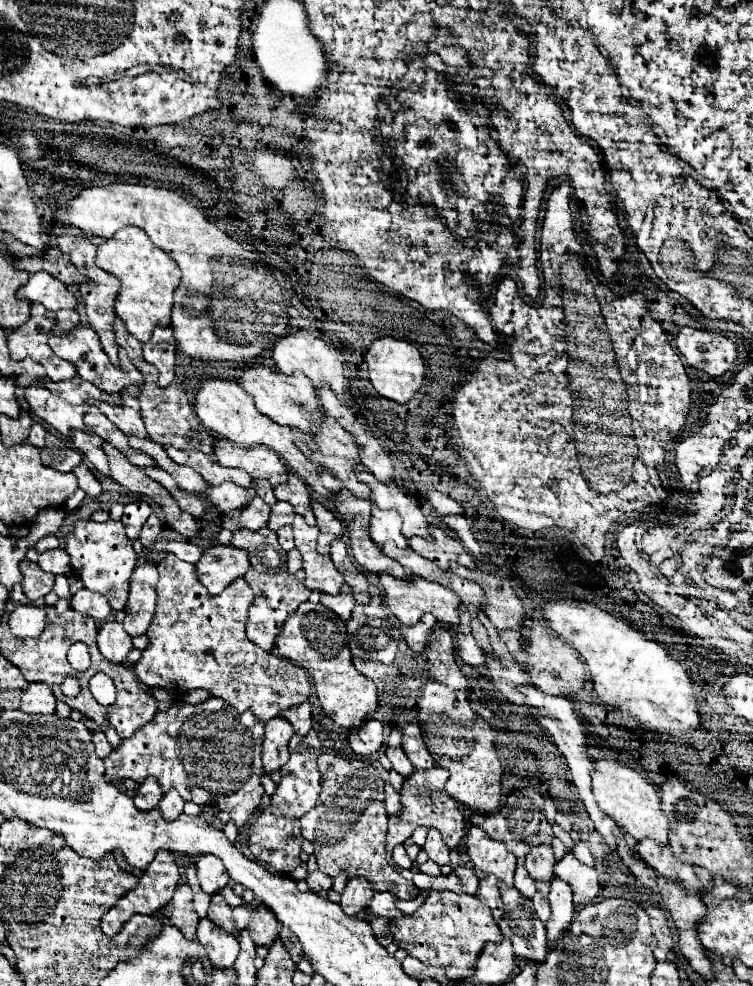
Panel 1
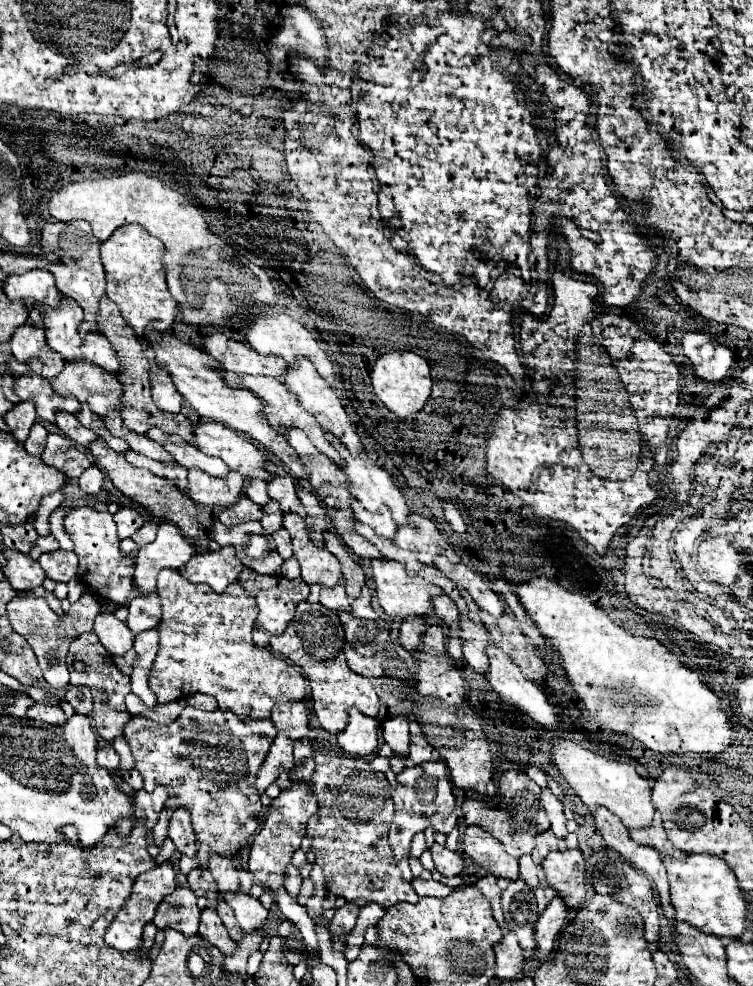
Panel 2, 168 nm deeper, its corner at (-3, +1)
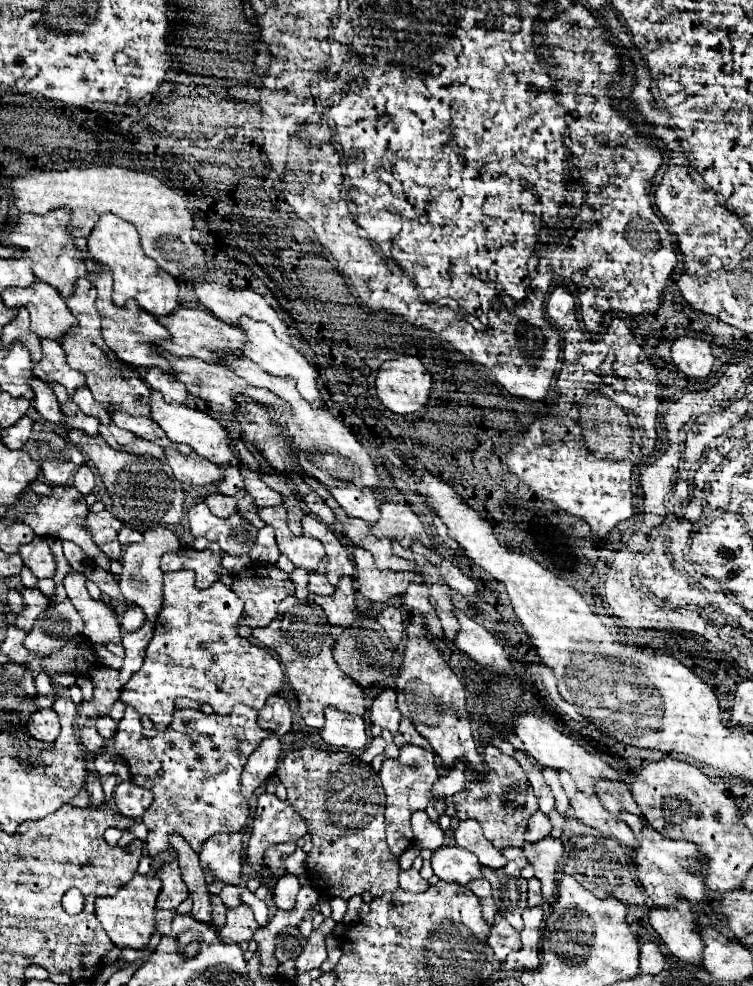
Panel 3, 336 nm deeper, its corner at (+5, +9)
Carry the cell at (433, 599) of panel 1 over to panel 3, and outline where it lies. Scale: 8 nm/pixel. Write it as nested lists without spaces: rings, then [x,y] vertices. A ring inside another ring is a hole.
[[[362,548],[354,550],[354,564],[356,564],[356,582],[358,590],[368,598],[376,602],[384,602],[390,598],[400,596],[408,584],[422,582],[422,576],[416,572],[394,572],[394,570],[378,570],[374,564],[374,558],[370,552]]]

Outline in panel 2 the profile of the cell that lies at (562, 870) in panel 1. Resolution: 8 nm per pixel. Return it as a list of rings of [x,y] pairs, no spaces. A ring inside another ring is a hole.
[[[580,850],[550,852],[546,864],[542,864],[550,886],[570,904],[570,908],[580,908],[590,892],[590,880],[586,870],[586,860]]]

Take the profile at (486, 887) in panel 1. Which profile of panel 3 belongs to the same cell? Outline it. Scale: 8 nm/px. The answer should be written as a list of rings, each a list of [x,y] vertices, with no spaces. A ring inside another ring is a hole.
[[[472,880],[470,884],[468,884],[468,888],[470,888],[470,892],[474,892],[486,906],[488,906],[488,902],[492,902],[492,888],[490,888],[490,884],[486,884],[486,880]]]

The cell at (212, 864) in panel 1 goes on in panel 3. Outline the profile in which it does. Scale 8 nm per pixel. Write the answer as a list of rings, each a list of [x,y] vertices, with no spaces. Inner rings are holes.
[[[216,834],[212,836],[200,852],[202,866],[210,868],[214,876],[226,880],[228,884],[240,884],[242,880],[242,834]]]

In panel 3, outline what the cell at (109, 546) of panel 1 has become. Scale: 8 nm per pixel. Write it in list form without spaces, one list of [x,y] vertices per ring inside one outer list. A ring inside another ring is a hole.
[[[52,486],[52,494],[50,496],[40,496],[40,502],[32,508],[24,506],[18,498],[16,504],[8,506],[8,510],[4,514],[4,524],[12,524],[12,522],[20,520],[20,522],[28,524],[36,532],[36,536],[72,540],[74,544],[78,544],[86,552],[90,562],[108,570],[110,560],[106,560],[106,556],[102,556],[102,552],[98,552],[98,546],[92,542],[90,532],[86,532],[86,528],[82,528],[82,524],[86,522],[86,514],[88,514],[88,506],[84,504],[84,496],[74,486]]]

